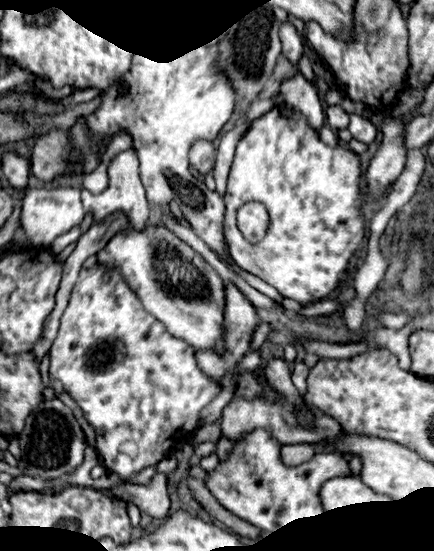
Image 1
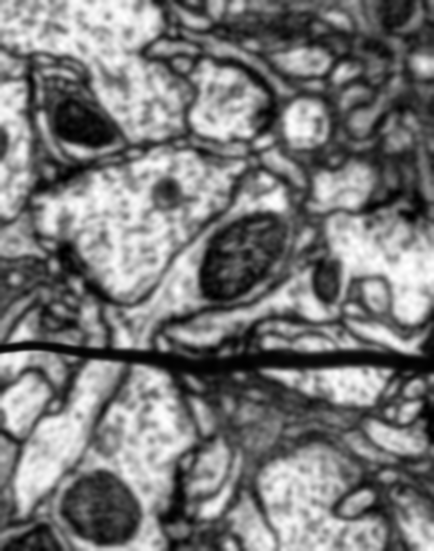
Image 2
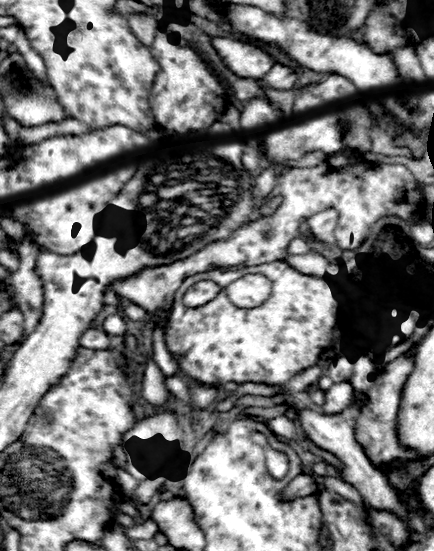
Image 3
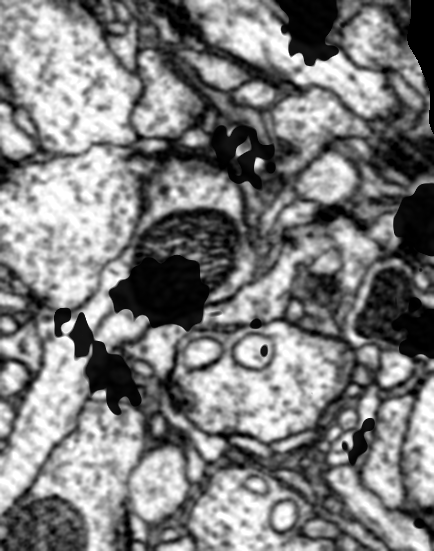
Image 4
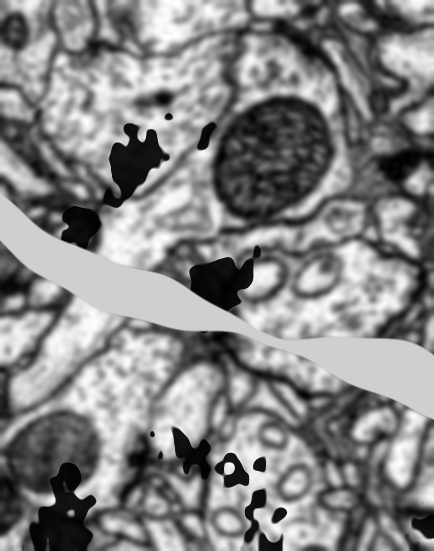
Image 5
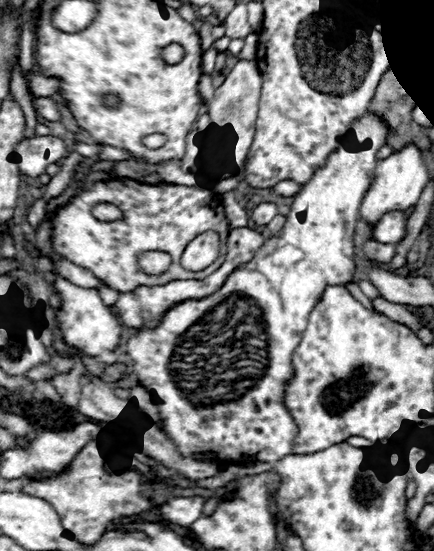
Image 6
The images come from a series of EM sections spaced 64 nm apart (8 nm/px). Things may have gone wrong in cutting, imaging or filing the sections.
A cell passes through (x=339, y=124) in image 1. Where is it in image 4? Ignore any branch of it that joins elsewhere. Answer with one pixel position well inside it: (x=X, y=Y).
(x=349, y=419)

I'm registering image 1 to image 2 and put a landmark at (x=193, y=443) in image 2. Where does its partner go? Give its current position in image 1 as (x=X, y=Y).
(x=394, y=353)

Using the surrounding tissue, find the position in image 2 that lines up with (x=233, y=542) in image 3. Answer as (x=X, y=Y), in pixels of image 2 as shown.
(x=304, y=547)

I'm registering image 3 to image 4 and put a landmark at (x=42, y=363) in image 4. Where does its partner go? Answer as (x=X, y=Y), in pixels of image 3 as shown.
(x=39, y=309)

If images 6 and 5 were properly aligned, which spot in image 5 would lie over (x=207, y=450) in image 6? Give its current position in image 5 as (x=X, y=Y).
(x=316, y=59)

